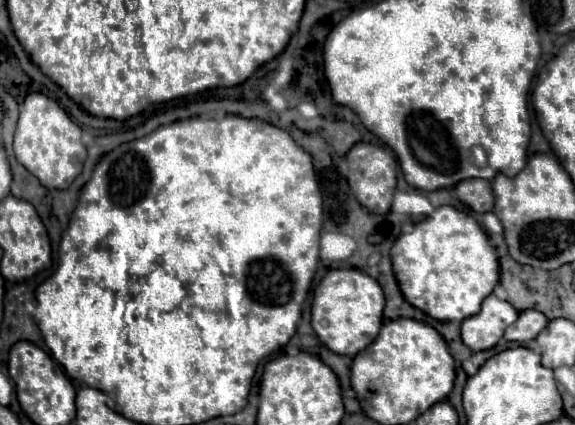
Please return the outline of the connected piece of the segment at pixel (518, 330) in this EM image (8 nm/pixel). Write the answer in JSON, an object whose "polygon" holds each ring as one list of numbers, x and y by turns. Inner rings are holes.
{"polygon":[[528,309,528,311,522,311,516,319,516,323,512,323,506,333,504,333,504,339,506,341,518,341,518,343,524,343,524,341,530,341,534,339,542,329,544,325,548,323,546,315,536,311,536,309]]}

